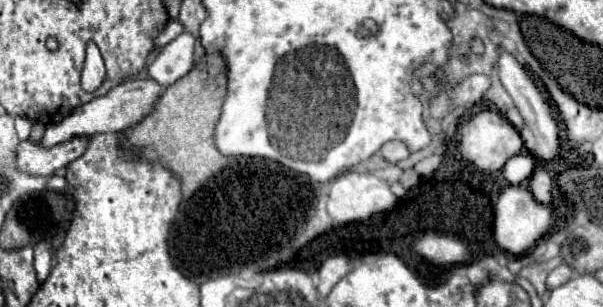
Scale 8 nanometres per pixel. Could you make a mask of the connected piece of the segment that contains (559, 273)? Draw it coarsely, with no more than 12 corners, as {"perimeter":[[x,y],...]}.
{"perimeter":[[560,265],[548,275],[546,289],[560,287],[574,277],[568,265]]}

